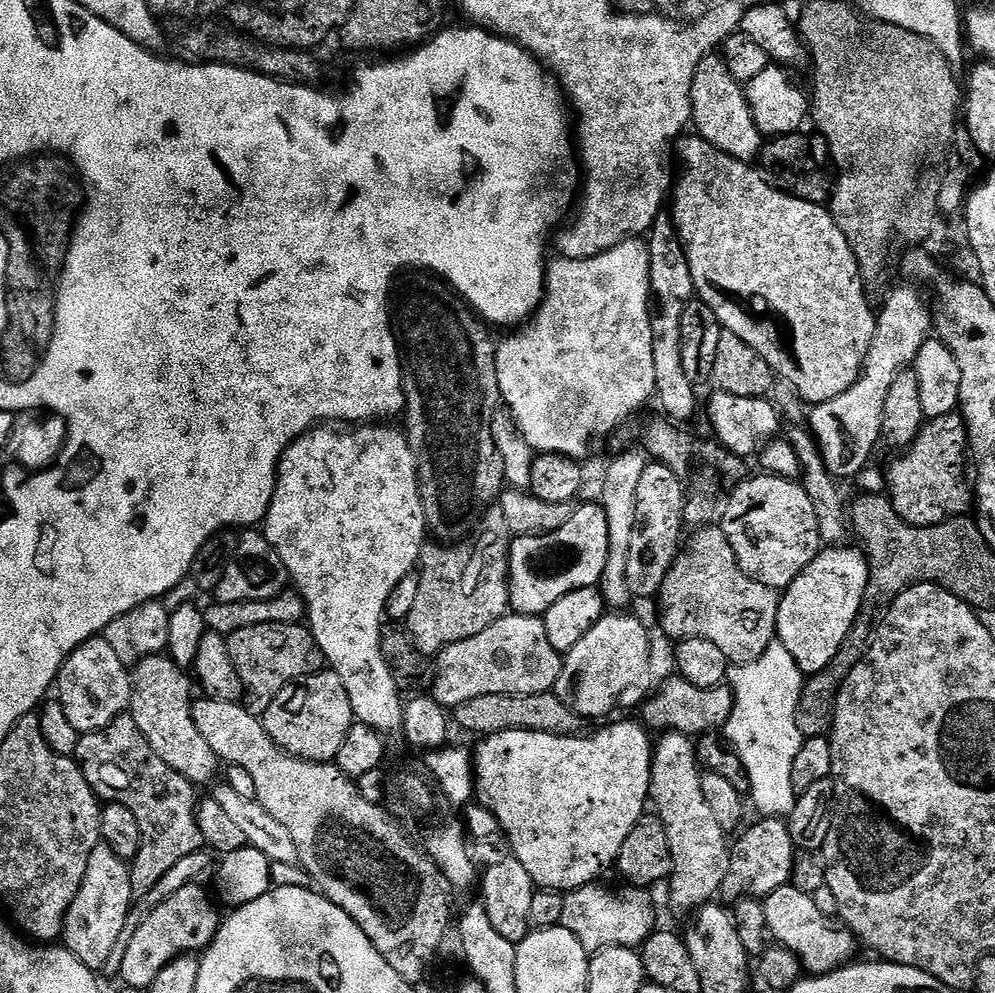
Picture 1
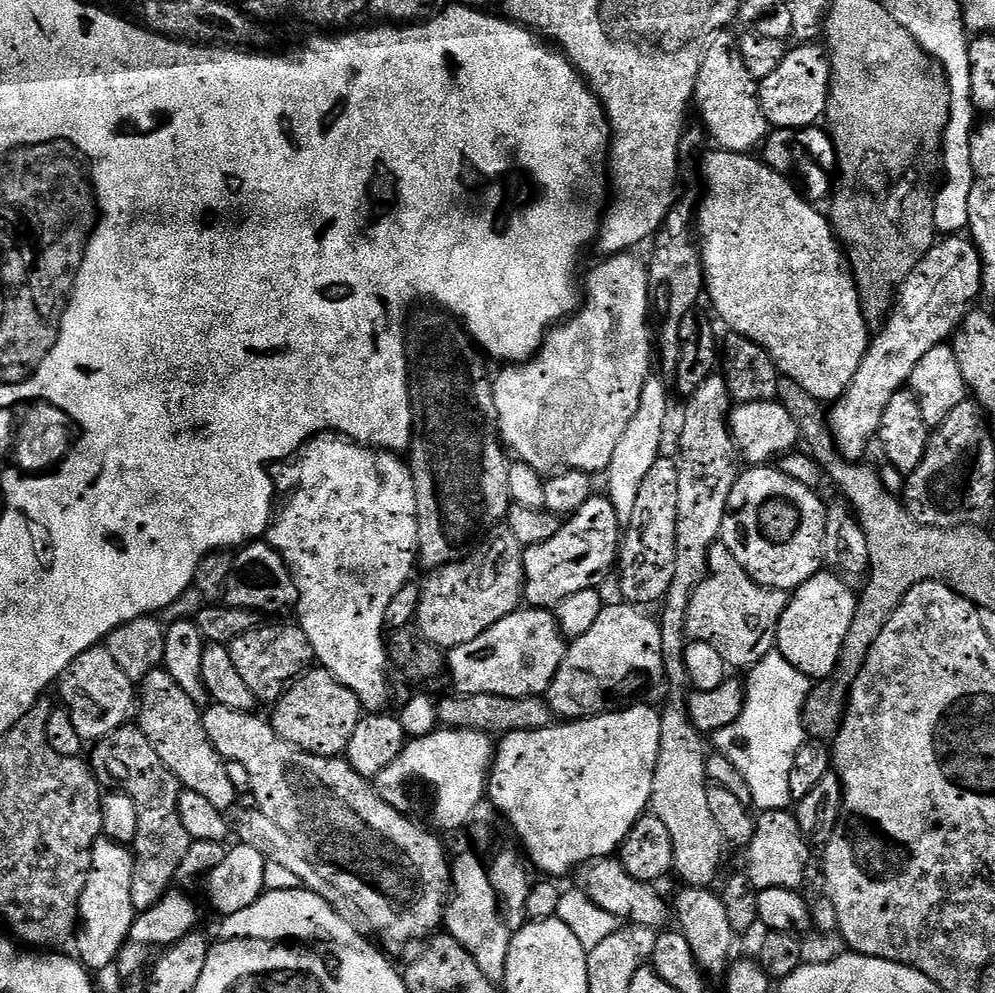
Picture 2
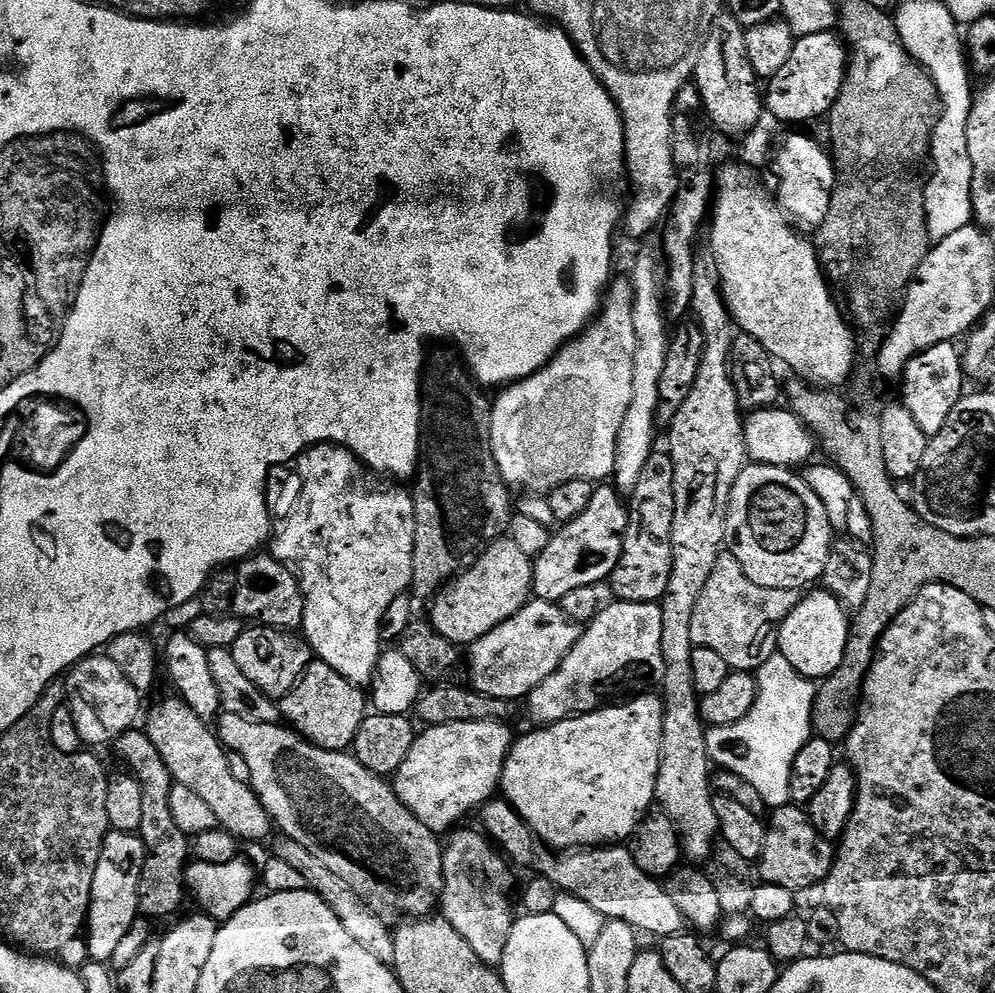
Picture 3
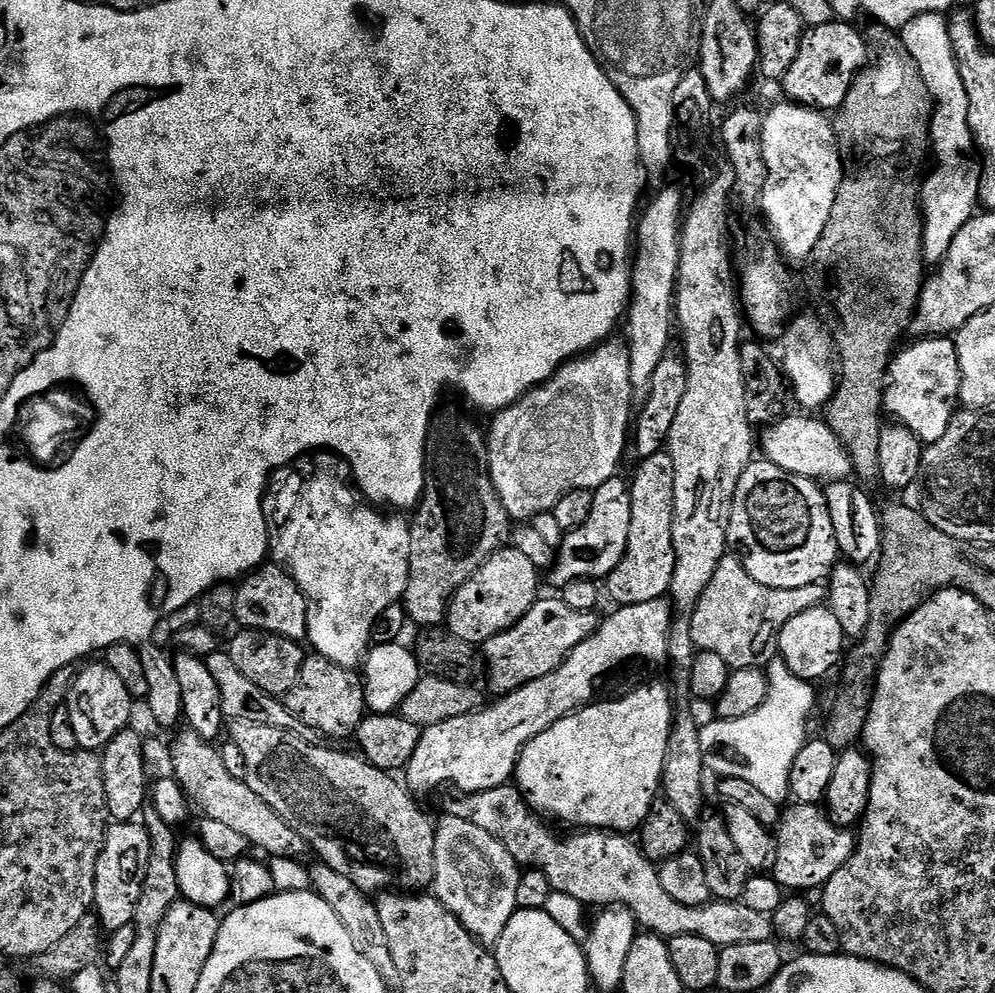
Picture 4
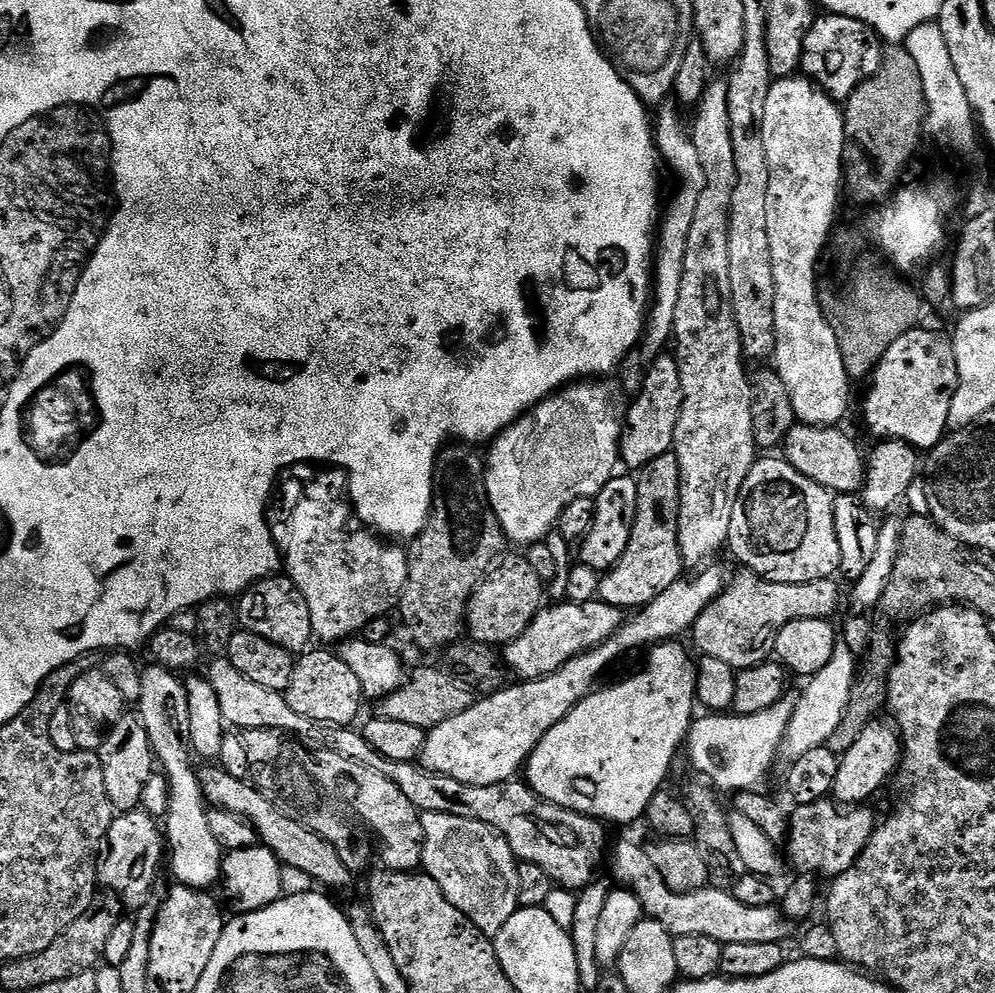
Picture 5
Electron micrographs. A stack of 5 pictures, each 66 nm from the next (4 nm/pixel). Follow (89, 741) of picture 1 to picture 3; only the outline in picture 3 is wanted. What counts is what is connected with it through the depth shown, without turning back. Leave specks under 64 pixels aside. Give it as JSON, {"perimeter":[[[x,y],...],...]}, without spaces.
{"perimeter":[[[129,730],[117,736],[114,749],[120,755],[127,771],[136,777],[142,786],[142,826],[139,837],[148,847],[148,860],[142,866],[140,879],[140,916],[168,916],[180,908],[186,898],[185,868],[190,863],[190,840],[178,825],[174,823],[174,814],[170,814],[170,790],[173,786],[172,775],[162,762],[162,754],[150,742],[147,731]]]}

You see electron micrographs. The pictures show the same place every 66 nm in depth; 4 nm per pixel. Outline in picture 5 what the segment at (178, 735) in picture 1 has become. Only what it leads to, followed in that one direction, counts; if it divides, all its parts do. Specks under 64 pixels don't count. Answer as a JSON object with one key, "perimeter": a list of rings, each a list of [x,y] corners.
{"perimeter":[[[204,766],[199,769],[201,792],[205,801],[212,808],[221,808],[223,812],[233,812],[235,816],[241,816],[256,829],[259,843],[268,848],[280,860],[283,866],[298,866],[321,889],[324,888],[348,888],[354,880],[354,873],[348,869],[346,862],[314,830],[302,826],[302,822],[296,822],[287,816],[278,805],[270,798],[266,798],[248,780],[239,780],[219,766]]]}

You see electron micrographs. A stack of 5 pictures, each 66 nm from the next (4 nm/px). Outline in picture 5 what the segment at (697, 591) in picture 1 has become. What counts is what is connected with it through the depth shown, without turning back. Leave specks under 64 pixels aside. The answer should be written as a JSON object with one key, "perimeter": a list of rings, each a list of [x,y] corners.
{"perimeter":[[[740,570],[736,577],[731,577],[727,583],[724,593],[702,612],[702,614],[692,623],[690,637],[696,643],[697,653],[700,656],[718,658],[721,662],[726,662],[726,666],[743,670],[753,668],[765,663],[775,653],[776,639],[786,626],[795,620],[802,618],[814,618],[815,620],[832,620],[835,612],[840,608],[840,584],[839,579],[815,580],[814,582],[770,582],[763,580],[757,572]]]}

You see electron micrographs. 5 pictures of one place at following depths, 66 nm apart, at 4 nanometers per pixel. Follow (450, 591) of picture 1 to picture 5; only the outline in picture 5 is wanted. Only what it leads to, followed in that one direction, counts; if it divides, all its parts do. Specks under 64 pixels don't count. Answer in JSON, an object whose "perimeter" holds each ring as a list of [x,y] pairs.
{"perimeter":[[[528,559],[507,560],[482,581],[476,593],[468,600],[467,635],[483,644],[503,646],[514,642],[534,622],[546,604],[545,581],[534,574],[534,566],[530,566]]]}

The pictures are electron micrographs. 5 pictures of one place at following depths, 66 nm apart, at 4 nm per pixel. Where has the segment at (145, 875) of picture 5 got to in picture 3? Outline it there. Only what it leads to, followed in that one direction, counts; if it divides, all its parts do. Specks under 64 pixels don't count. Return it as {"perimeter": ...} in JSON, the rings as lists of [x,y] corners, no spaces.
{"perimeter":[[[109,831],[108,837],[98,858],[98,870],[94,870],[94,886],[90,894],[90,906],[86,921],[86,939],[88,941],[89,957],[97,964],[108,964],[114,958],[114,950],[118,950],[122,938],[131,930],[140,916],[140,879],[142,878],[142,866],[148,860],[148,847],[134,832]]]}

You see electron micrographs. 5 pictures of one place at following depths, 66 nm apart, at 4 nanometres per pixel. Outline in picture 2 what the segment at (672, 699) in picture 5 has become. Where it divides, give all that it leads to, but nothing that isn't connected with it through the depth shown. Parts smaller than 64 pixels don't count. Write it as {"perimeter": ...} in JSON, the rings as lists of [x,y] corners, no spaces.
{"perimeter":[[[636,702],[633,708],[621,707],[619,710],[609,710],[606,712],[601,712],[599,716],[590,716],[586,720],[574,720],[571,722],[556,722],[553,723],[550,728],[539,728],[533,732],[515,732],[509,736],[499,737],[498,743],[494,748],[494,755],[492,758],[492,771],[488,773],[488,791],[486,793],[487,799],[492,800],[492,804],[501,812],[502,815],[508,819],[509,824],[512,826],[513,830],[516,831],[517,836],[520,838],[521,842],[524,843],[524,848],[528,851],[528,856],[537,864],[538,867],[544,871],[543,875],[548,878],[561,878],[567,872],[575,873],[577,870],[584,867],[585,864],[591,864],[593,860],[603,860],[605,858],[611,857],[613,854],[619,853],[621,844],[624,843],[624,839],[630,834],[630,830],[638,822],[638,818],[645,815],[649,811],[652,802],[652,791],[654,790],[654,770],[656,769],[656,763],[658,762],[658,746],[660,745],[660,712],[657,709],[652,709],[648,704],[640,704],[644,702]]]}

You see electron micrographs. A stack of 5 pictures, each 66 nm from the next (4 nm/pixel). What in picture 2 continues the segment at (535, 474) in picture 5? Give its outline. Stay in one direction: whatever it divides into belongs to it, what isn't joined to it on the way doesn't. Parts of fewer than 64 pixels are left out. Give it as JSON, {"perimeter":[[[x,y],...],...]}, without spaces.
{"perimeter":[[[621,254],[607,257],[588,276],[588,281],[582,284],[582,303],[578,311],[567,320],[555,325],[544,337],[544,344],[540,351],[527,362],[516,362],[504,368],[493,379],[494,406],[498,431],[503,444],[517,461],[525,463],[541,474],[555,474],[561,470],[569,472],[586,472],[589,474],[603,473],[610,466],[610,458],[614,458],[614,449],[622,438],[626,426],[630,426],[630,418],[638,410],[638,400],[642,398],[642,386],[646,386],[649,376],[654,372],[654,336],[650,331],[650,301],[648,298],[648,270],[643,259],[639,260],[636,254]]]}

